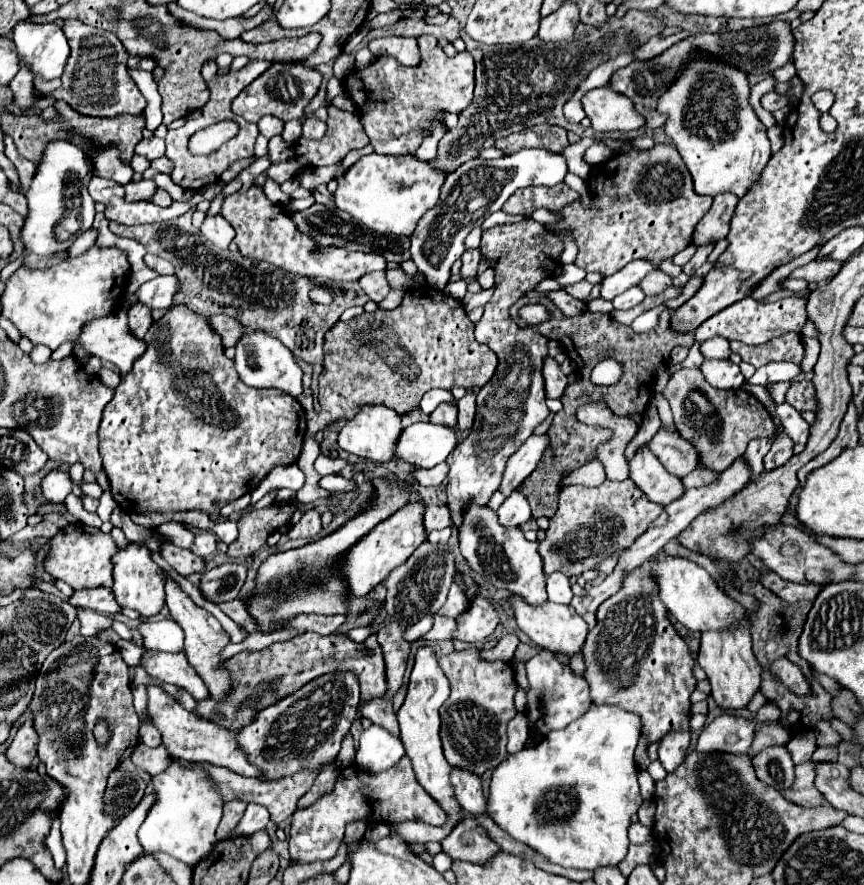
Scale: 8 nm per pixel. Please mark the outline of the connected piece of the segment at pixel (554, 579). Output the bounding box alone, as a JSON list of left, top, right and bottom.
[546,572,572,604]

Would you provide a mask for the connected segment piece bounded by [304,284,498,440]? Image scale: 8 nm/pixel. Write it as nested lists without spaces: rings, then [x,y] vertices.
[[[424,284],[422,288],[412,288],[404,296],[402,304],[392,312],[376,310],[372,314],[356,316],[350,322],[334,324],[330,328],[330,334],[326,334],[326,356],[334,358],[326,358],[324,374],[320,376],[318,402],[322,410],[306,413],[304,438],[308,440],[314,440],[315,434],[324,430],[333,420],[351,419],[362,406],[368,404],[382,404],[398,414],[406,414],[418,408],[420,398],[432,388],[450,390],[454,386],[484,386],[494,376],[494,370],[498,366],[496,354],[488,346],[476,342],[474,324],[466,316],[462,302],[442,290],[434,290],[434,286],[428,284]]]

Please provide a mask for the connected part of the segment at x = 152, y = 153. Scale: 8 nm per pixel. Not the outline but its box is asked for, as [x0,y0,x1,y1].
[136,136,164,160]

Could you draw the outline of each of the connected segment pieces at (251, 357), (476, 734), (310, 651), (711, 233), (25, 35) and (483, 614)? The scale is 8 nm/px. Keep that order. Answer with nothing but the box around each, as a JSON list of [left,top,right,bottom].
[[236,330,302,398],[438,648,518,776],[198,632,388,730],[692,194,738,246],[14,20,70,80],[450,596,500,644]]

